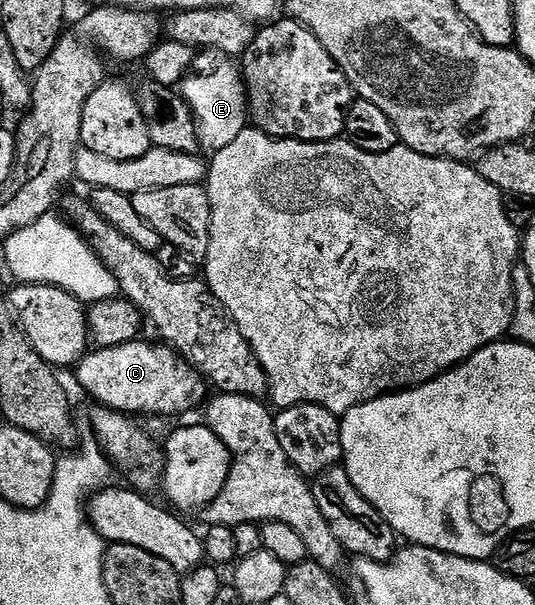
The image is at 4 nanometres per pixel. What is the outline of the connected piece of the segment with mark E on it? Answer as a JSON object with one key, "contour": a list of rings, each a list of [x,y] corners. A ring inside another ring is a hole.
{"contour":[[[233,63],[218,65],[210,72],[193,73],[181,85],[181,95],[196,117],[201,147],[208,152],[226,148],[248,128],[250,111],[248,108],[248,90],[243,75]]]}

